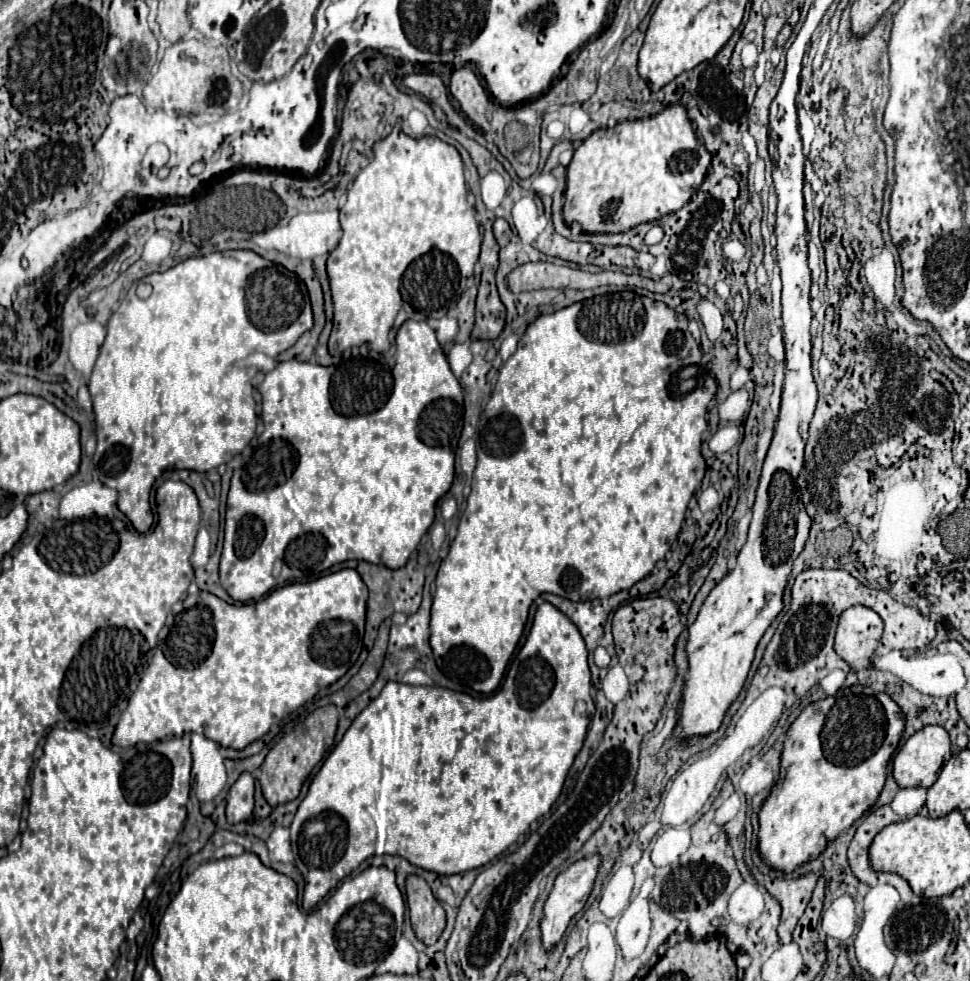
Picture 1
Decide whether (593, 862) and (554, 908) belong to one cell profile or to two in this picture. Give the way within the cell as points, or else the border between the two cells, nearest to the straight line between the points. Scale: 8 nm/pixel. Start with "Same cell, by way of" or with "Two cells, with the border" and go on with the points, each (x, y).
Same cell, by way of (560, 906)

